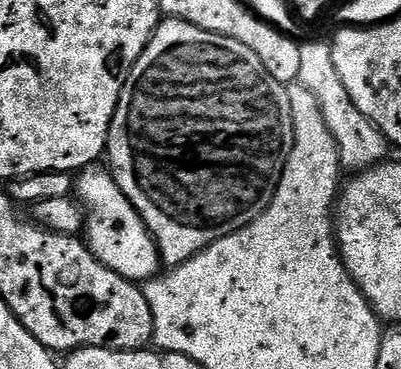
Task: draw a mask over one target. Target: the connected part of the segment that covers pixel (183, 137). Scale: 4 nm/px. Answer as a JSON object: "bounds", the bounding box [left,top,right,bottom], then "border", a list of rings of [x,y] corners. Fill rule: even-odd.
{"bounds":[106,18,294,265],"border":[[[166,18],[158,25],[154,35],[150,37],[148,46],[140,54],[134,64],[124,90],[120,94],[120,102],[116,114],[112,118],[110,140],[106,144],[109,167],[113,169],[114,180],[124,190],[124,194],[132,202],[140,218],[146,223],[146,229],[154,235],[158,244],[158,255],[163,265],[182,264],[196,253],[202,252],[209,244],[248,226],[270,205],[278,189],[280,178],[284,174],[284,166],[288,162],[288,154],[294,149],[294,127],[292,126],[292,106],[288,102],[287,85],[276,82],[268,70],[264,70],[264,62],[248,50],[248,46],[236,42],[236,38],[224,38],[220,34],[212,34],[208,30],[200,30],[200,26],[192,26],[183,20]]]}

